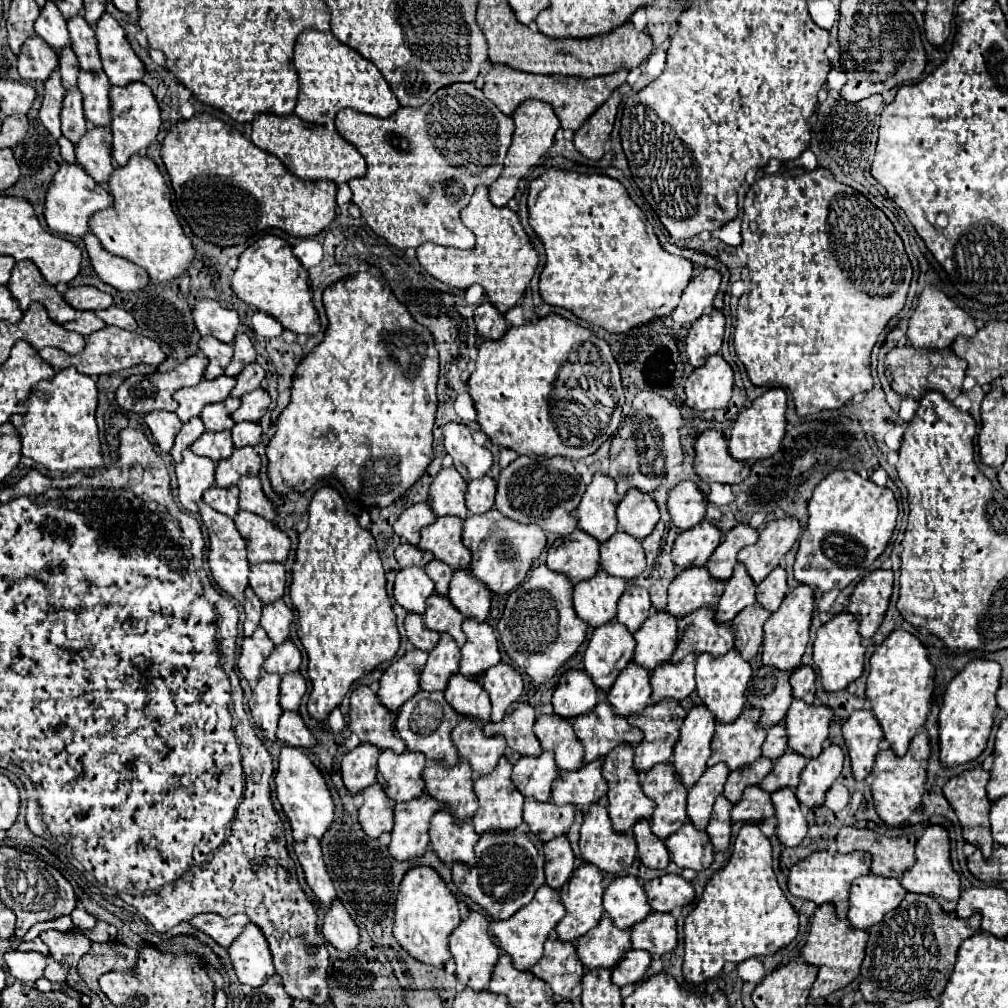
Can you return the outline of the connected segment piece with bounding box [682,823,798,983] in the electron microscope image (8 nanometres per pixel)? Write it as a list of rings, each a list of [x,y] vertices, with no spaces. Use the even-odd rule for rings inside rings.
[[[744,823],[730,861],[712,875],[698,905],[684,921],[684,977],[688,983],[710,981],[726,961],[742,963],[750,957],[776,953],[792,943],[796,933],[798,913],[776,881],[770,839],[756,823]]]

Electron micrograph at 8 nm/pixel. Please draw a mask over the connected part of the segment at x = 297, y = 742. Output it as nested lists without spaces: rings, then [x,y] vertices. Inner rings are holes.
[[[284,711],[280,717],[278,739],[288,747],[300,747],[308,751],[318,747],[318,741],[312,735],[312,731],[306,727],[304,719],[298,713],[290,713],[290,711]]]

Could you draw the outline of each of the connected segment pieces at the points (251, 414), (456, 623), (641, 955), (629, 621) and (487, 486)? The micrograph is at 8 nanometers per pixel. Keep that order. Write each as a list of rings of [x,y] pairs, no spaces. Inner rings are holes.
[[[256,389],[254,393],[246,393],[246,397],[242,397],[242,405],[232,415],[232,419],[234,419],[234,423],[240,423],[240,421],[258,423],[260,417],[268,411],[268,407],[270,407],[270,395],[268,395],[268,391]]]
[[[434,593],[426,599],[424,625],[438,633],[450,633],[460,647],[466,641],[466,635],[462,631],[462,621],[464,621],[464,615],[458,613],[458,609],[454,609],[448,597]]]
[[[630,949],[624,959],[612,969],[612,979],[618,987],[624,987],[628,983],[636,983],[644,977],[646,969],[650,967],[652,955],[646,951],[638,951],[638,949]]]
[[[628,585],[618,601],[616,619],[634,633],[636,629],[640,629],[640,625],[650,615],[650,607],[652,607],[652,603],[650,603],[646,589],[642,589],[638,585]]]
[[[482,477],[474,479],[468,483],[466,491],[466,507],[472,513],[486,513],[494,505],[494,495],[496,495],[496,481],[492,477]]]

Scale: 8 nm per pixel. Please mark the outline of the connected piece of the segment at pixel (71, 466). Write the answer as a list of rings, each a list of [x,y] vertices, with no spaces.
[[[74,367],[58,371],[50,381],[40,381],[26,401],[26,413],[10,419],[22,437],[22,455],[60,473],[100,467],[104,457],[98,437],[96,407],[98,387],[94,379],[78,373]]]

